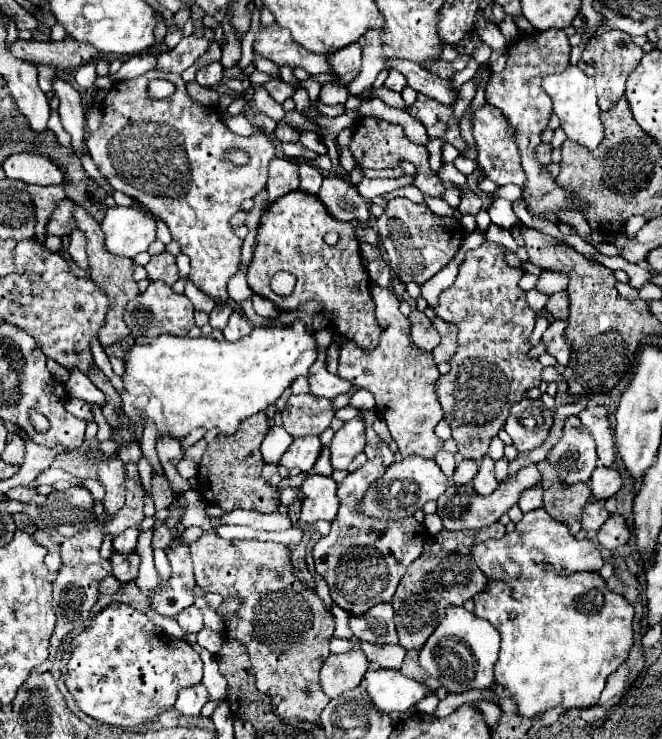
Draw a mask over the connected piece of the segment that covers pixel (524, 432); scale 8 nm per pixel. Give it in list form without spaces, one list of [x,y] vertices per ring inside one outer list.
[[[528,399],[514,403],[508,419],[506,433],[512,437],[514,447],[518,451],[530,451],[544,443],[548,431],[552,427],[552,415],[544,407],[540,399]]]

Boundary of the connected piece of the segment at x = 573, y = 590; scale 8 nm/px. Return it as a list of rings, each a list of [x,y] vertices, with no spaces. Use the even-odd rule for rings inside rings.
[[[536,563],[532,567],[528,567],[524,573],[520,575],[512,575],[512,573],[504,573],[500,571],[498,577],[486,577],[488,585],[486,591],[480,591],[476,597],[474,597],[474,615],[482,617],[482,619],[488,619],[500,633],[502,637],[502,647],[500,647],[500,659],[498,663],[494,665],[494,679],[498,685],[502,685],[504,689],[510,691],[510,695],[514,697],[514,703],[518,707],[518,715],[520,717],[536,717],[548,709],[556,709],[556,707],[562,707],[564,711],[568,709],[588,709],[592,705],[598,703],[600,699],[600,693],[604,689],[604,683],[606,683],[606,677],[610,673],[614,673],[628,657],[628,651],[632,647],[632,619],[634,619],[634,609],[632,605],[618,593],[610,591],[606,587],[606,583],[600,579],[598,571],[566,571],[562,569],[560,565],[550,565],[550,563]]]

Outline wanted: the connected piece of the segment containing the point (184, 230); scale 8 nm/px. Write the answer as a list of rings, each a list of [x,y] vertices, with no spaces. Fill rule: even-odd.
[[[148,71],[136,79],[114,83],[104,99],[104,117],[100,127],[90,133],[86,139],[86,151],[90,153],[98,171],[106,177],[114,191],[120,191],[140,205],[150,209],[158,219],[162,219],[172,233],[172,239],[178,241],[184,255],[190,257],[190,281],[214,301],[228,301],[228,279],[238,271],[242,239],[234,235],[230,219],[242,209],[244,199],[256,197],[266,187],[268,163],[276,157],[274,143],[262,131],[252,137],[240,137],[232,133],[220,119],[216,109],[202,107],[192,101],[184,89],[182,75]],[[150,79],[168,79],[176,85],[176,93],[168,99],[156,101],[148,95]],[[230,151],[246,151],[250,161],[246,165],[234,165],[226,159]]]

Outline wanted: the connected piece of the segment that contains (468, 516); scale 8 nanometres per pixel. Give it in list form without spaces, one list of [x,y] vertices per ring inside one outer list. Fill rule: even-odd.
[[[528,465],[524,469],[520,469],[516,475],[508,477],[506,481],[502,481],[498,485],[498,489],[488,495],[488,497],[482,497],[474,491],[472,485],[454,485],[454,487],[448,487],[440,497],[438,497],[438,515],[444,523],[444,529],[448,531],[460,531],[460,529],[482,529],[490,523],[496,523],[500,519],[502,513],[506,513],[512,505],[518,503],[518,495],[528,489],[528,487],[534,487],[540,483],[540,473],[536,469],[536,465]]]

